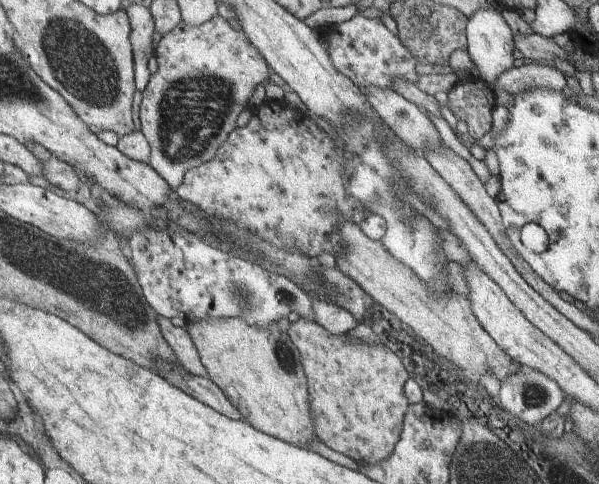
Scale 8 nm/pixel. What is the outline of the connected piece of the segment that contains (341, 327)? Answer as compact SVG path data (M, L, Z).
M312 298L312 306L316 311L316 323L323 326L330 334L345 336L357 324L351 313L334 303Z

